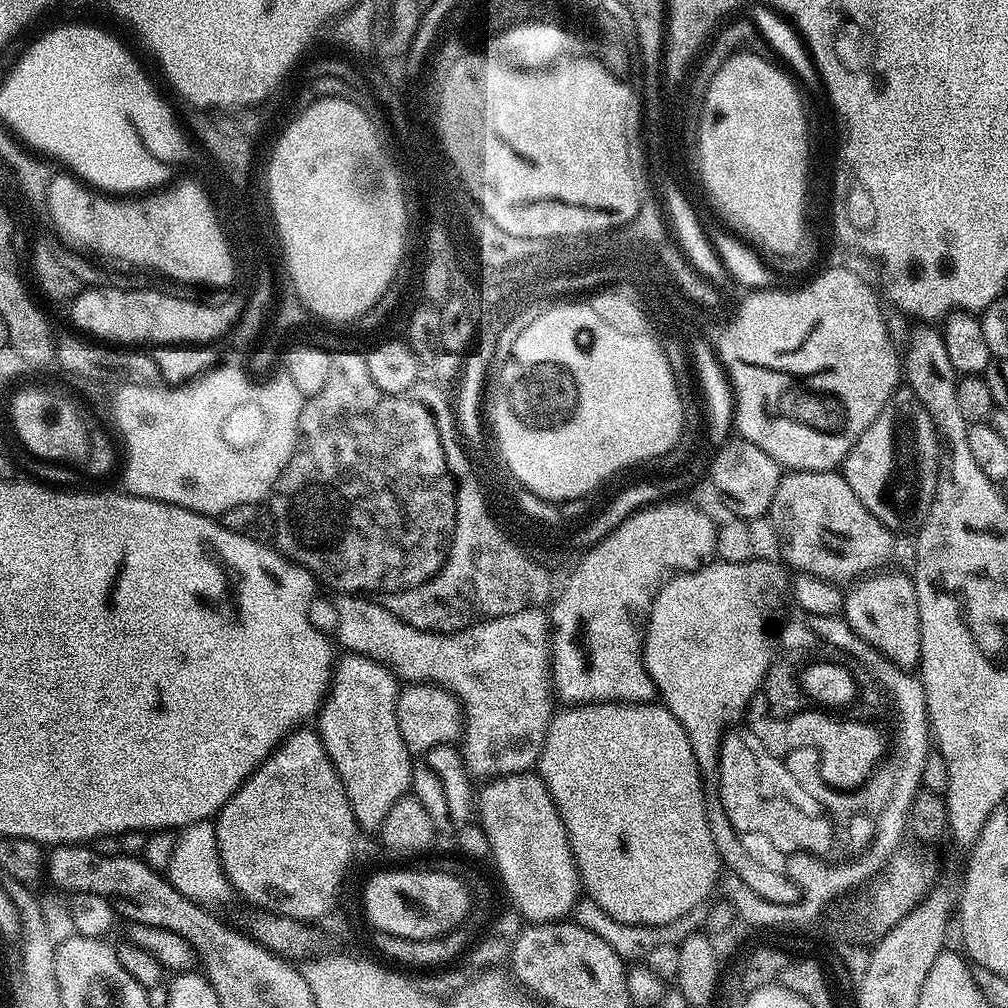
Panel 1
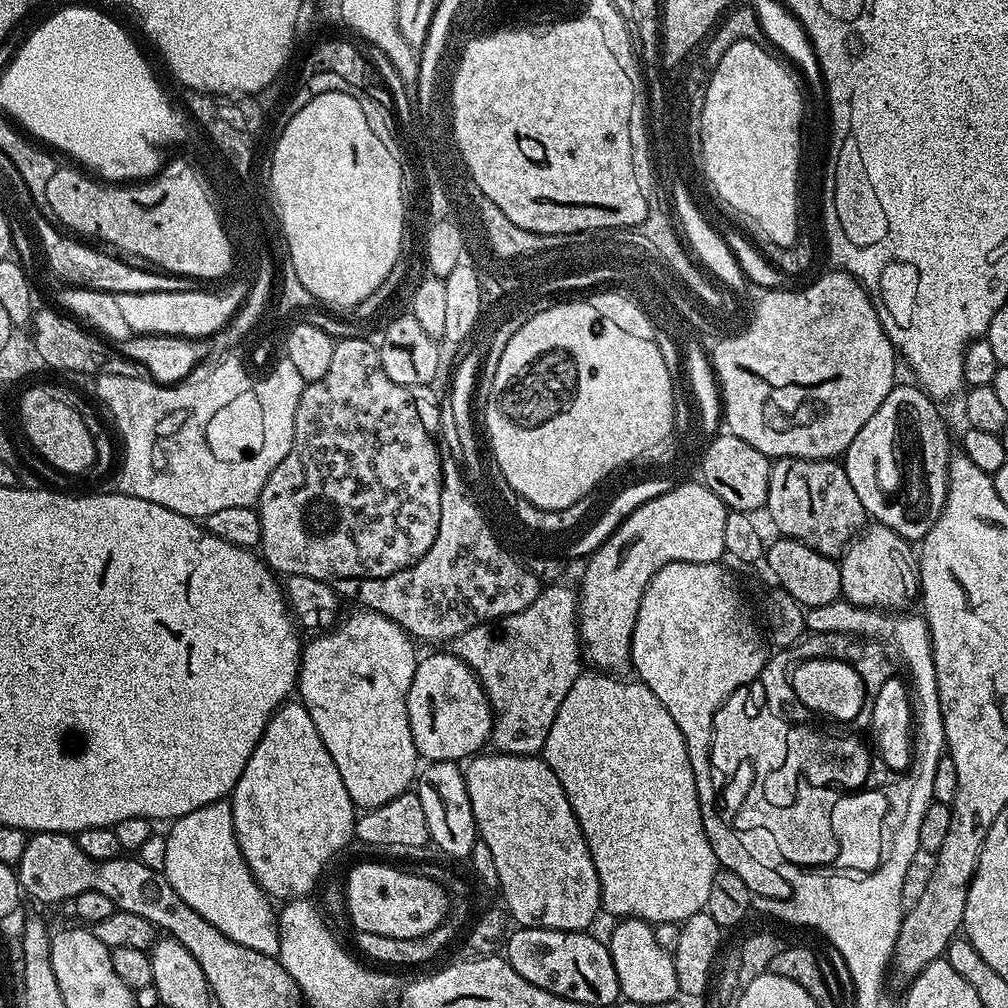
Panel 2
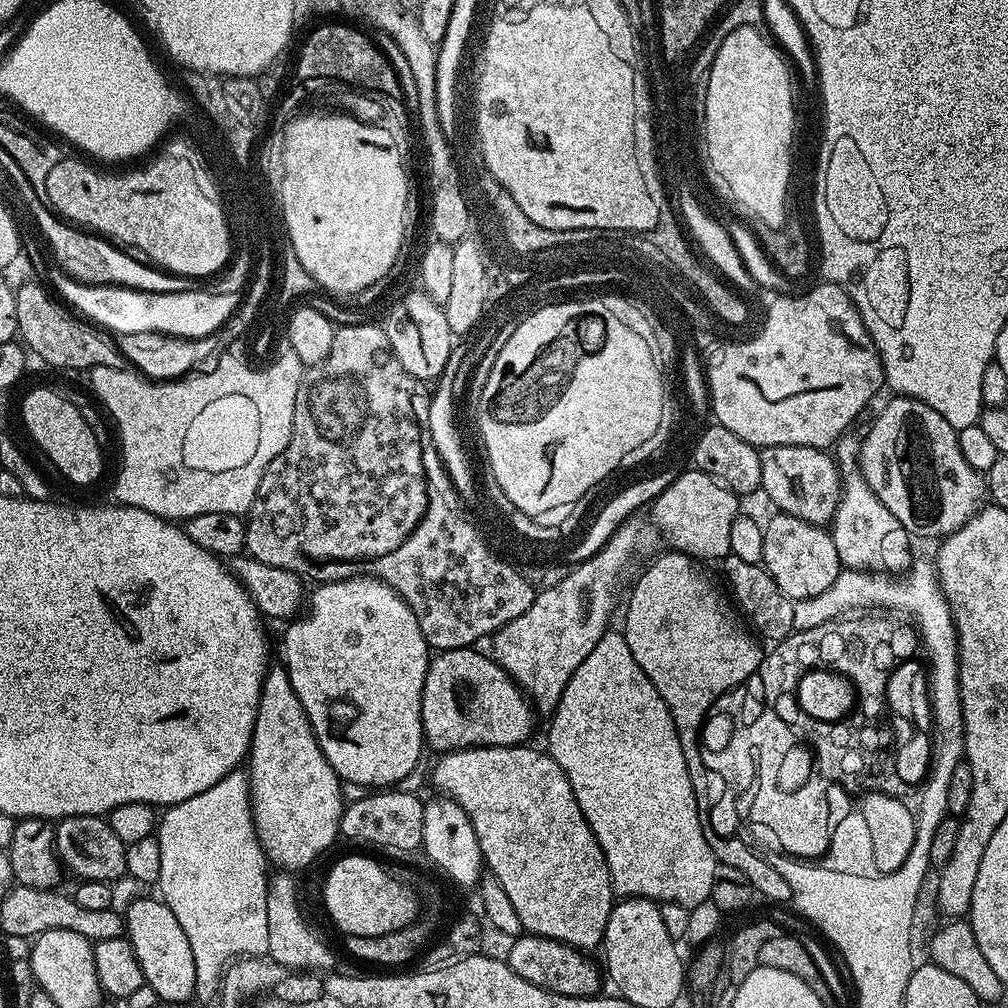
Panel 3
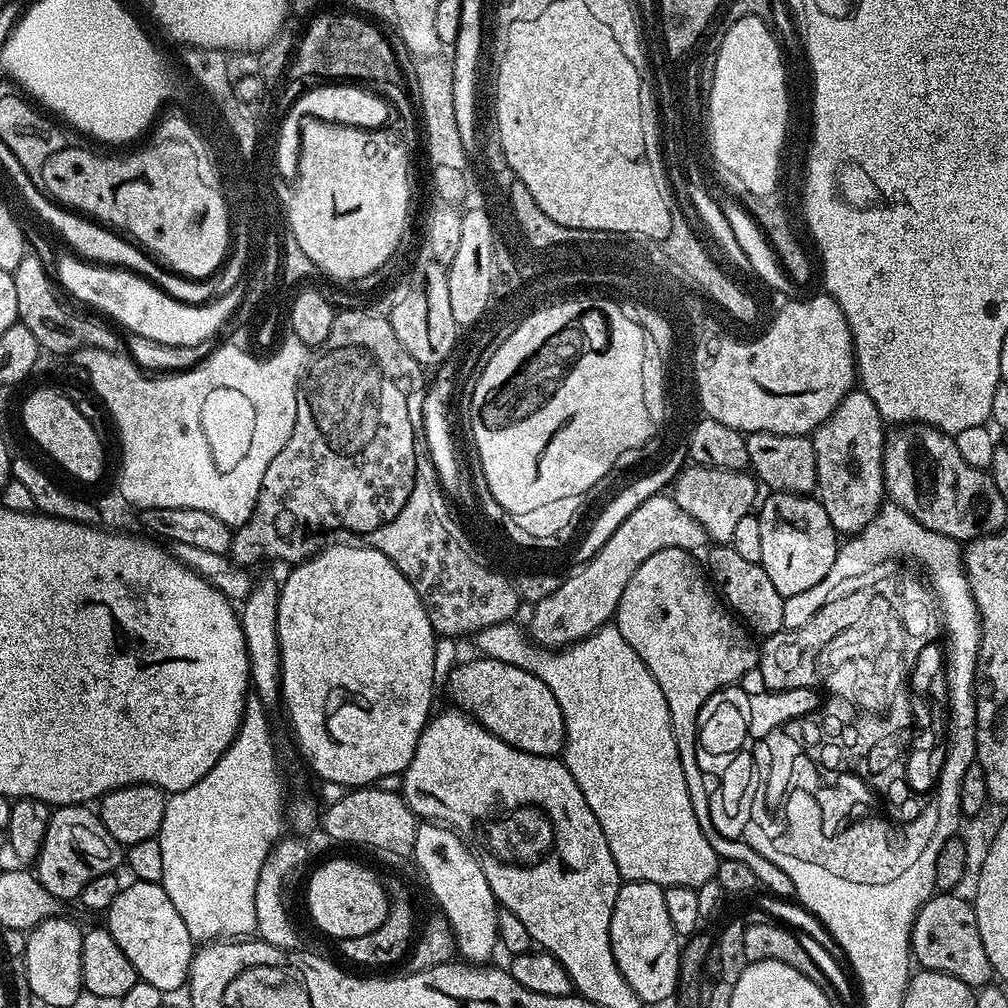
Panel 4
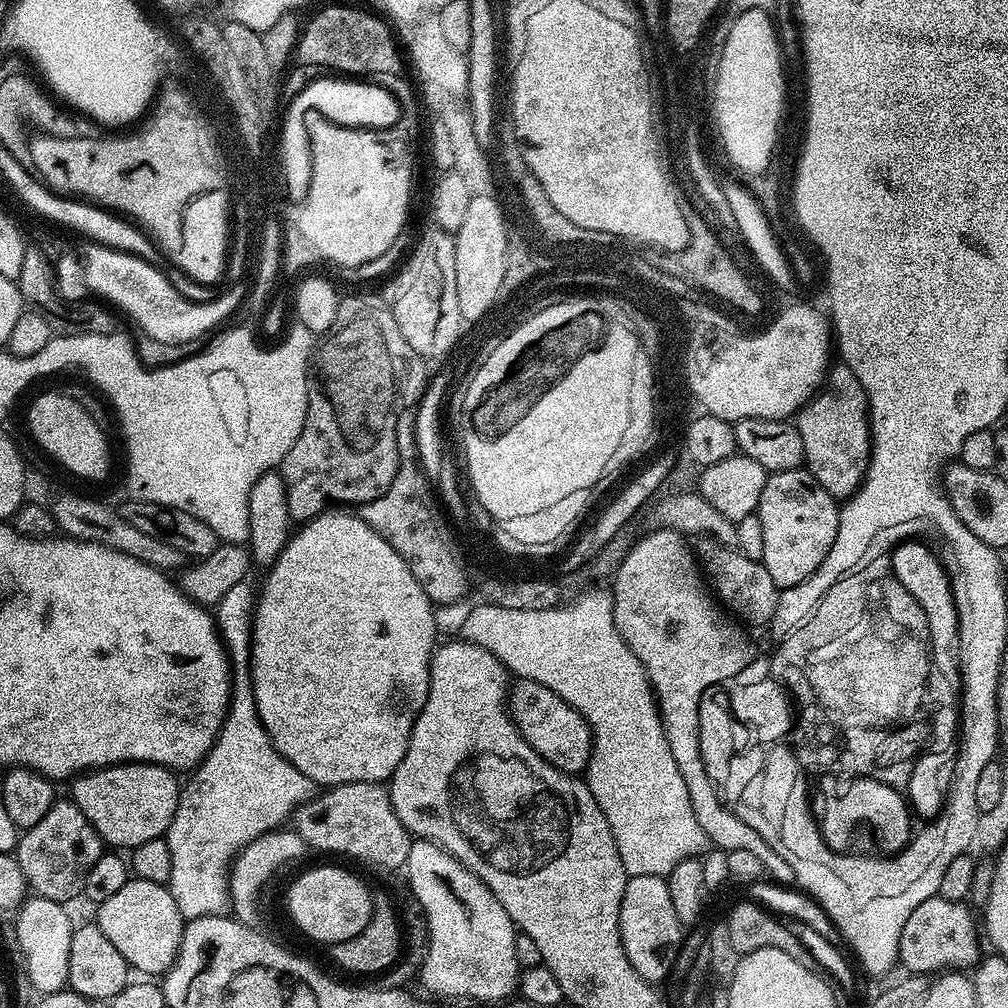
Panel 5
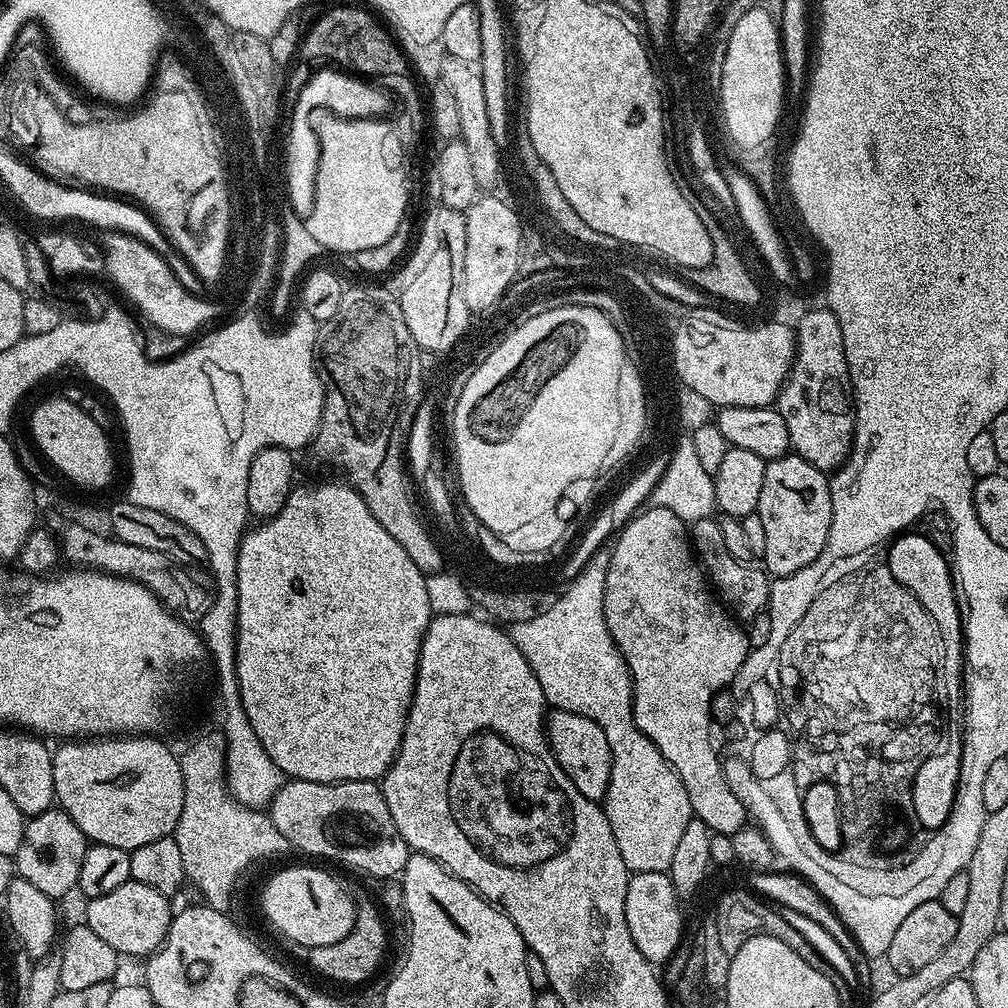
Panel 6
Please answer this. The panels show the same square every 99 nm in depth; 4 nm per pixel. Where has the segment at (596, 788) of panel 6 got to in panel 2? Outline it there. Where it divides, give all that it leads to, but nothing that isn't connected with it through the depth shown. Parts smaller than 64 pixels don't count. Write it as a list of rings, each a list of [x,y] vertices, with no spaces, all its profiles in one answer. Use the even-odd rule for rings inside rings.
[[[451,651],[432,652],[429,656],[421,655],[416,662],[414,678],[410,682],[410,694],[406,694],[406,714],[410,714],[410,734],[414,738],[417,757],[421,761],[455,760],[467,761],[477,755],[480,748],[486,745],[492,738],[492,703],[488,701],[488,695],[484,687],[480,685],[480,679],[476,677],[476,671],[466,662],[462,662]]]

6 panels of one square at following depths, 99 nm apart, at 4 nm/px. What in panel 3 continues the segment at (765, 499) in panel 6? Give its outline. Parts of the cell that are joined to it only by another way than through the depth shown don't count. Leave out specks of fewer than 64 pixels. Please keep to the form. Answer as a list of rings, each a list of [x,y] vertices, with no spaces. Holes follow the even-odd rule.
[[[777,511],[763,525],[764,559],[762,564],[773,576],[778,589],[793,602],[814,598],[830,586],[838,578],[842,565],[838,558],[838,550],[832,541],[831,531],[827,527],[811,524],[789,512]]]

